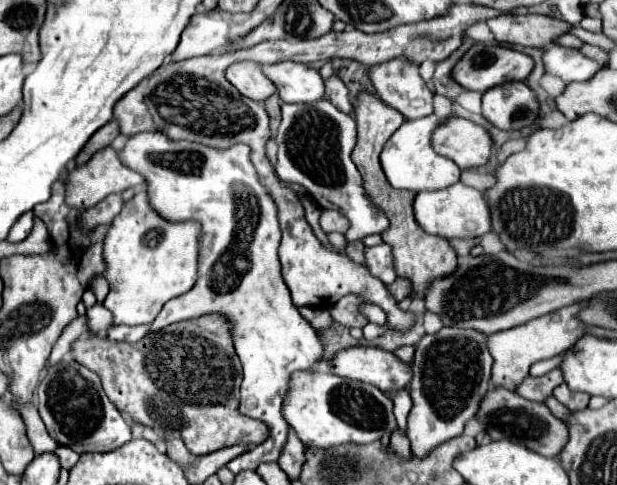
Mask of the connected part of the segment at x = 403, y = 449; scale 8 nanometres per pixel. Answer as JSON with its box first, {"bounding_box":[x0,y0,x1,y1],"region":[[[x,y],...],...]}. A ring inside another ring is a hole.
{"bounding_box":[390,428,412,458],"region":[[[398,428],[391,434],[390,446],[402,458],[410,458],[412,455],[408,437]]]}

